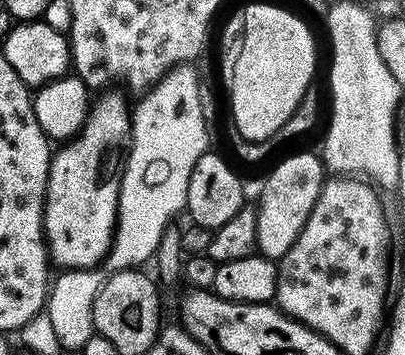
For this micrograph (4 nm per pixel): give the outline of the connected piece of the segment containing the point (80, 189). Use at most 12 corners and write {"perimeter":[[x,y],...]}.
{"perimeter":[[105,92],[49,160],[52,265],[97,268],[113,246],[133,140]]}

